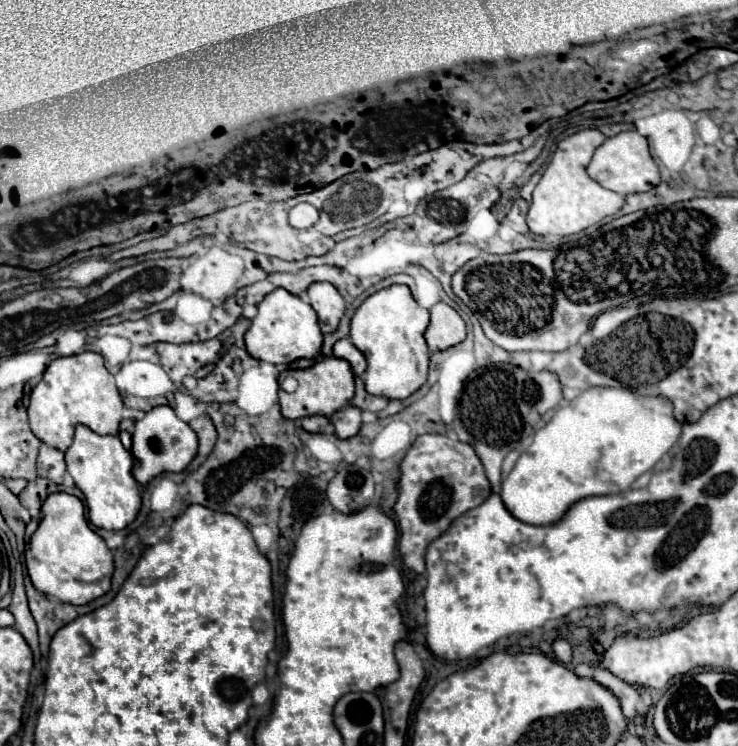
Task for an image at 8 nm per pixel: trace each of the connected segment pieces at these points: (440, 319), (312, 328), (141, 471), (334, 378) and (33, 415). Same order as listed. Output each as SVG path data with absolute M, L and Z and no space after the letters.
M447 303L431 307L431 323L425 331L425 341L431 353L453 347L465 339L465 321Z
M275 289L257 305L259 313L251 321L249 331L245 333L247 353L259 361L271 365L289 365L295 359L317 359L323 347L323 335L317 323L317 315L309 303L291 295L285 289Z
M169 405L153 407L149 413L145 413L143 419L135 423L131 451L141 461L141 465L133 471L133 475L141 485L147 485L151 479L155 479L161 473L181 473L195 459L197 449L199 449L197 433L189 427L189 423L181 421L175 415L173 407Z
M329 357L329 359L321 359L315 365L307 367L307 369L283 369L281 371L281 381L291 375L297 379L299 387L293 393L285 393L279 391L279 405L281 405L281 413L287 419L303 419L303 417L311 417L311 415L323 415L329 417L331 413L343 409L345 405L351 403L353 395L355 395L355 375L353 369L347 361L341 361L337 357Z
M93 351L59 357L45 369L43 379L31 391L29 425L31 431L49 447L67 451L77 425L85 425L99 435L119 435L123 399L115 377L105 369L103 357Z

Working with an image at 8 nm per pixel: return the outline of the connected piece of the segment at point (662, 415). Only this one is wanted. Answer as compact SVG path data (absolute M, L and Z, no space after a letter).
M609 387L587 389L535 433L533 443L503 481L501 499L519 521L553 525L585 497L627 491L639 475L655 467L679 435L681 423L673 417L673 405L665 397L641 397Z

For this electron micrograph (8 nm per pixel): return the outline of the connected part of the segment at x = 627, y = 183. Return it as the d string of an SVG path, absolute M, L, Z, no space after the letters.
M623 131L615 137L609 137L601 147L597 147L587 173L593 181L597 181L601 187L611 189L619 195L631 195L631 193L645 193L659 185L659 171L655 161L649 155L649 147L645 137L641 137L637 131Z

